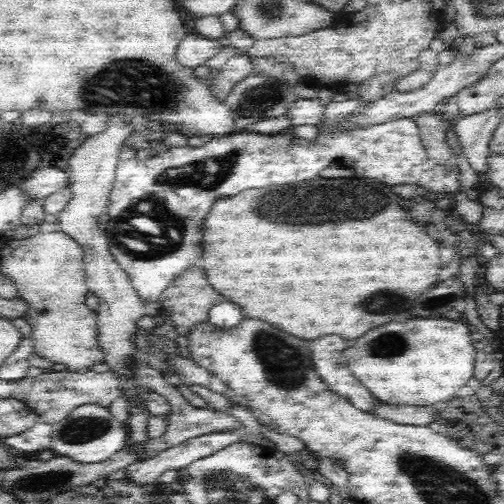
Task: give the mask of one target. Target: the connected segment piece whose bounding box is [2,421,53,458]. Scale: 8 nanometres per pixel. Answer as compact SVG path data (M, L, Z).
M40 421L22 434L2 438L2 442L12 452L16 452L22 457L34 457L36 453L51 449L52 431L51 424Z

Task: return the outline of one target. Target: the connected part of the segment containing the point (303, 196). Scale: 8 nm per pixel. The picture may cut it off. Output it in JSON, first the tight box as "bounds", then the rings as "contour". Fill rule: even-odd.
{"bounds":[204,176,444,341],"contour":[[[318,176],[294,185],[270,185],[264,190],[244,190],[234,198],[218,198],[204,218],[205,277],[218,294],[226,296],[224,300],[242,308],[244,318],[264,320],[306,341],[328,334],[353,341],[368,330],[386,324],[392,318],[392,306],[400,298],[414,300],[430,290],[444,270],[438,250],[440,240],[434,242],[435,238],[426,234],[427,226],[422,230],[412,226],[409,212],[392,204],[398,198],[391,185],[368,183],[356,176]]]}

